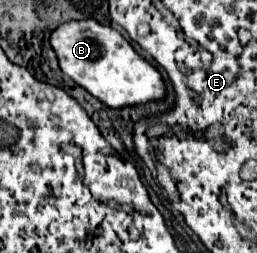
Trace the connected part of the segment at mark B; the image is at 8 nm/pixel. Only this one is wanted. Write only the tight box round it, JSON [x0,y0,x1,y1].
[50,18,166,110]

